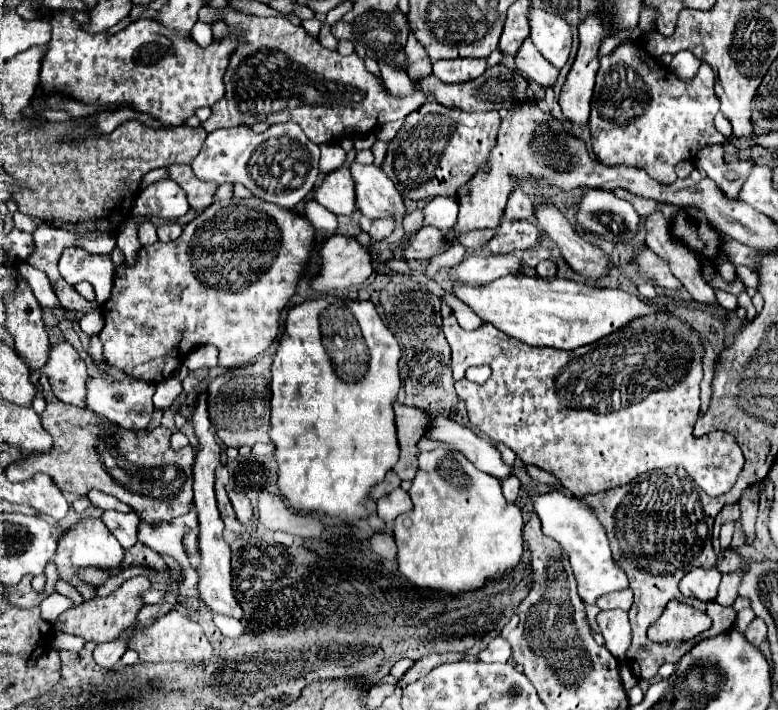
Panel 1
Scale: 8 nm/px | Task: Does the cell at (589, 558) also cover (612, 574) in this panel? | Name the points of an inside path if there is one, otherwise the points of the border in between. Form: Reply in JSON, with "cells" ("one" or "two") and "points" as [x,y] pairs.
{"cells":"one","points":[[598,570],[607,578]]}

